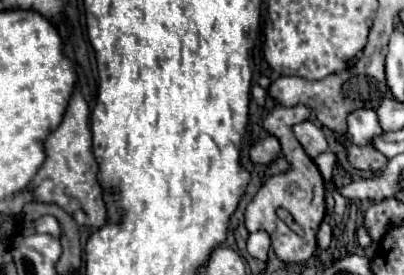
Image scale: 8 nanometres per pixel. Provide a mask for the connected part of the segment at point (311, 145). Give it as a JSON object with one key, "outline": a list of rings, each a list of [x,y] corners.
{"outline":[[[305,121],[305,123],[299,123],[293,131],[311,159],[315,159],[317,155],[321,155],[325,151],[325,135],[323,135],[321,127],[313,125],[311,121]]]}

